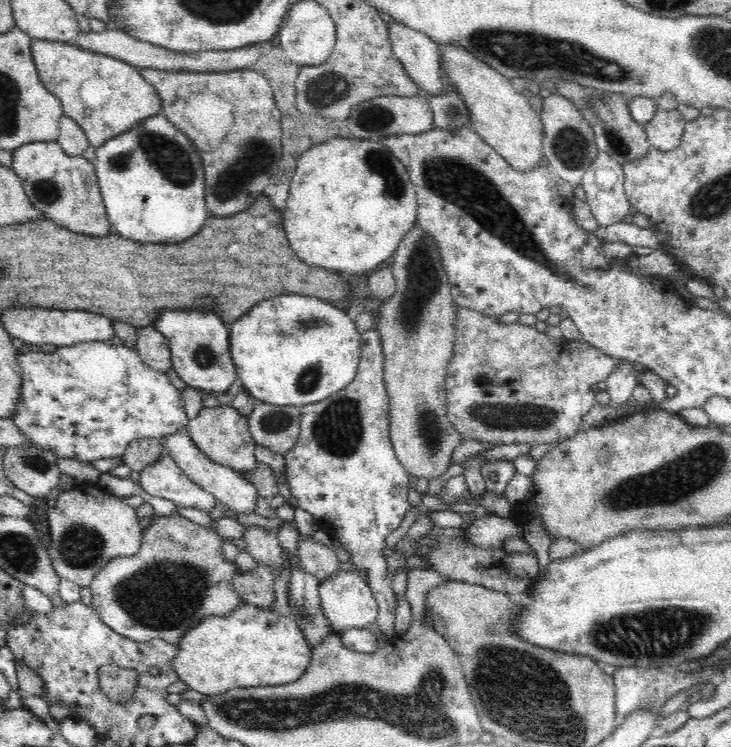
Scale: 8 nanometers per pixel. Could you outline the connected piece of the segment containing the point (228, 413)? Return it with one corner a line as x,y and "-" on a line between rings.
231,404
202,408
198,416
189,420
187,428
199,452
203,452
216,464
226,466
239,473
256,468
255,446
257,442
249,431
249,418
238,412

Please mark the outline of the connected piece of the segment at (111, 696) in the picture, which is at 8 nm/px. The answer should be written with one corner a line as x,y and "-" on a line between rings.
114,665
100,668
100,689
111,702
128,703
136,693
139,674

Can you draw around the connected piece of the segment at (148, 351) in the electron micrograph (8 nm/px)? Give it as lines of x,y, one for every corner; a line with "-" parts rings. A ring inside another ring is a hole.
152,326
138,328
136,351
151,369
168,372
172,368
168,340

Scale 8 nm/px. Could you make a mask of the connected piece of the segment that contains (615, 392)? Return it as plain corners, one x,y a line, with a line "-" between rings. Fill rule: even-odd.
620,359
618,368
603,383
613,405
620,406
632,398
634,388
639,385
638,373
640,372
636,371
632,365

